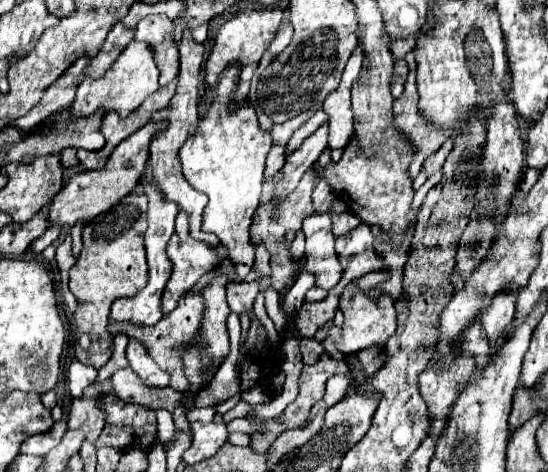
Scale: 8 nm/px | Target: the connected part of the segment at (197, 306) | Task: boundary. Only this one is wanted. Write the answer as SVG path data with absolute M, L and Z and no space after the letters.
M186 293L184 297L180 297L178 305L174 311L166 313L156 325L132 325L130 321L124 321L122 325L120 323L110 323L110 331L112 335L116 333L126 333L128 337L136 337L138 341L142 341L146 345L146 349L150 351L150 355L154 357L154 361L158 361L158 365L170 373L170 387L176 389L176 391L188 391L190 389L190 383L188 383L188 377L184 373L184 367L182 367L182 355L184 351L188 351L190 347L194 347L196 343L200 347L204 347L204 341L200 339L202 335L202 319L204 319L204 307L206 307L206 299L202 293Z

